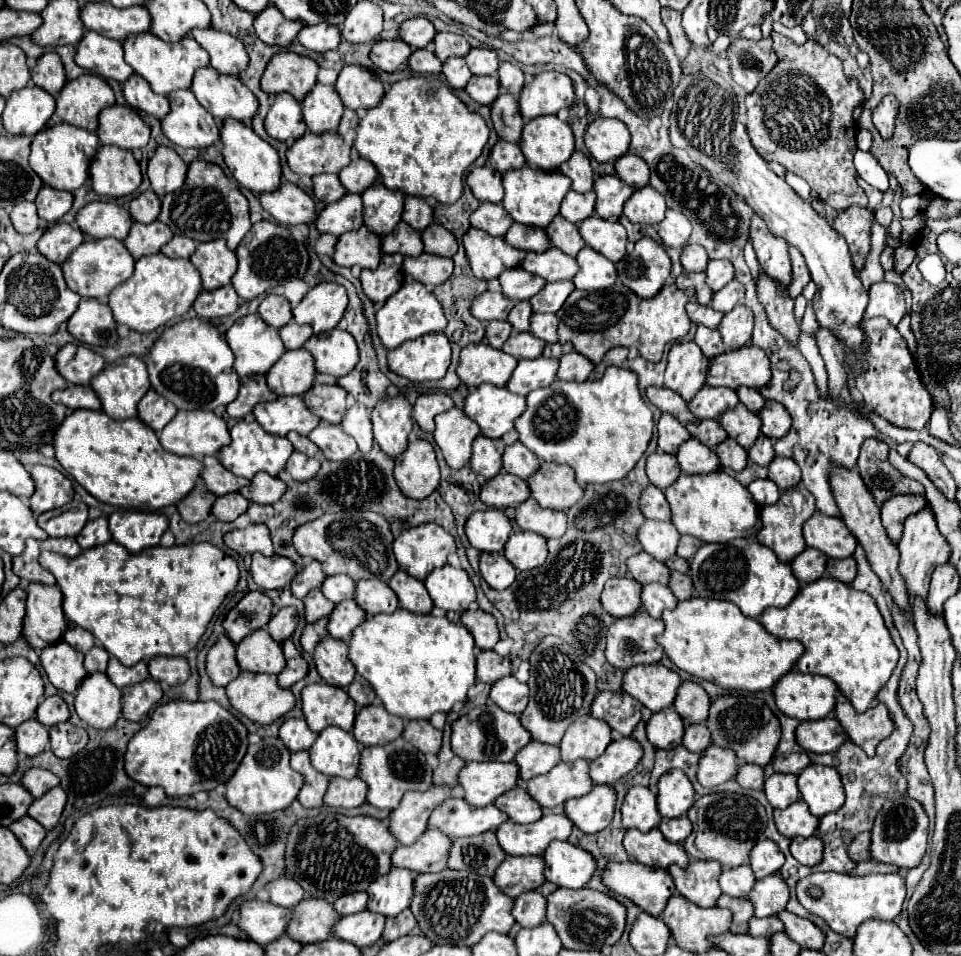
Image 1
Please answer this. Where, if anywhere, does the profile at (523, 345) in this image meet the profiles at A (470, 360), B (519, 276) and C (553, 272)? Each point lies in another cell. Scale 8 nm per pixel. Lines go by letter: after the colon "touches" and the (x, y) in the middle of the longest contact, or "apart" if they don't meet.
A: touches (510, 354)
B: apart
C: apart

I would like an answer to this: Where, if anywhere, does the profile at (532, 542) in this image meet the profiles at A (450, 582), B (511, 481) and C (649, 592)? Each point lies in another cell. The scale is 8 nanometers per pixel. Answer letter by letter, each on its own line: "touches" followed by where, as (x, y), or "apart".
A: apart
B: apart
C: apart

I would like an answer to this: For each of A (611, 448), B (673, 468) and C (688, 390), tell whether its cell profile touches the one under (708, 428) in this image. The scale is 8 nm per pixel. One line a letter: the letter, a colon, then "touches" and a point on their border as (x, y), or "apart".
A: apart
B: apart
C: apart

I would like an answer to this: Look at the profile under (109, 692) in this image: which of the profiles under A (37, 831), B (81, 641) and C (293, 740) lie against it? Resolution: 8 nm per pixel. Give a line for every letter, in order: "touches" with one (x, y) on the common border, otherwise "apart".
A: apart
B: apart
C: apart

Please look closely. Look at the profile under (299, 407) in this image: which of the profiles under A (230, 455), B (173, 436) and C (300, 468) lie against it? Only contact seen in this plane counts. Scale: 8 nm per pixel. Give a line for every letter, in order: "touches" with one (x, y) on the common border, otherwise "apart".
A: touches (264, 429)
B: apart
C: apart

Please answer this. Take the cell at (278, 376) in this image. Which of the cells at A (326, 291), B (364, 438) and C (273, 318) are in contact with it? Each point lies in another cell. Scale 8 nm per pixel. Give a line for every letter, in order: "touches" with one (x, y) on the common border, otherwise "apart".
A: apart
B: apart
C: apart

